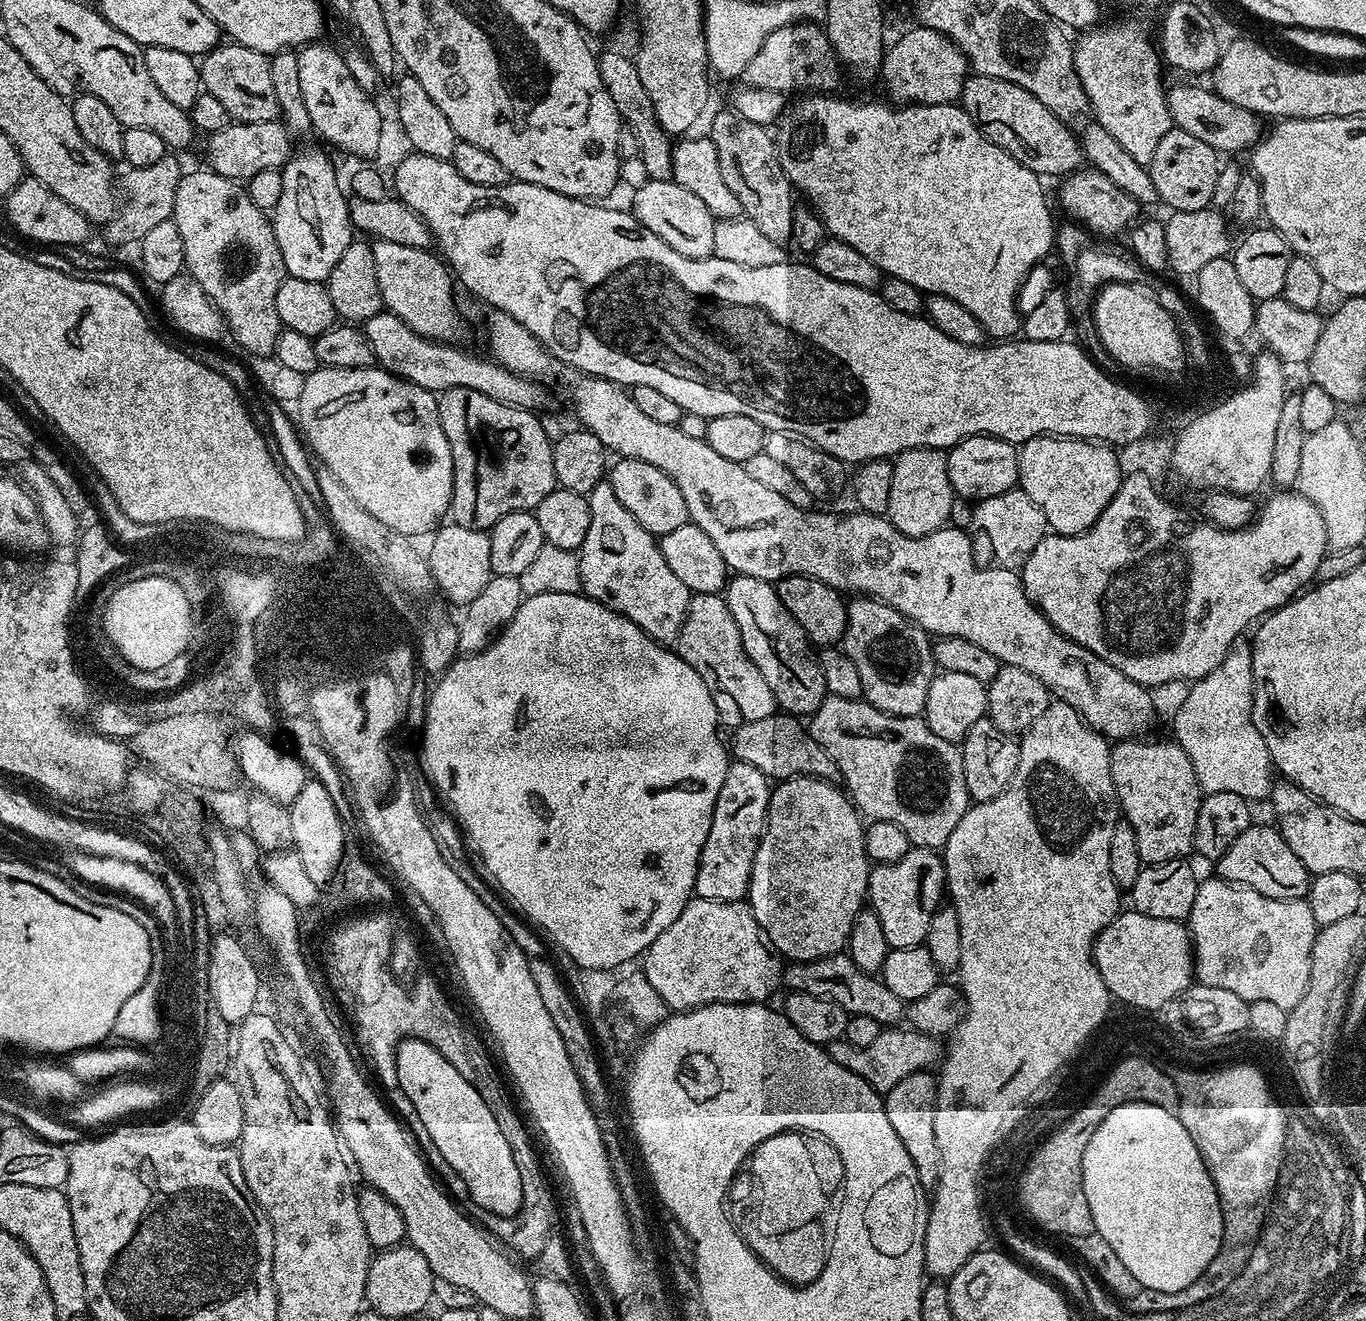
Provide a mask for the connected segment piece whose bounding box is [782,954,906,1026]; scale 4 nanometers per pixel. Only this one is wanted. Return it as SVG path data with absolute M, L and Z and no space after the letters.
M847 954L823 956L817 960L792 962L783 969L782 984L785 989L814 994L814 998L826 998L826 1002L834 1002L844 1012L874 1018L881 1026L896 1026L905 1019L906 1004L877 978L873 973L858 970Z

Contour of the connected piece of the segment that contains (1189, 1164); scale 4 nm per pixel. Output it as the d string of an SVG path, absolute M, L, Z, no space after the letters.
M1130 1101L1128 1104L1122 1104L1110 1111L1110 1114L1102 1119L1100 1127L1093 1137L1096 1140L1096 1152L1092 1152L1092 1166L1090 1166L1092 1188L1088 1192L1088 1200L1094 1201L1096 1223L1102 1225L1104 1233L1110 1234L1112 1248L1120 1251L1120 1256L1128 1256L1128 1260L1138 1260L1138 1268L1144 1272L1146 1280L1164 1280L1164 1282L1172 1282L1178 1286L1188 1284L1192 1280L1192 1276L1196 1276L1196 1272L1200 1272L1200 1267L1203 1264L1208 1264L1216 1246L1222 1246L1222 1240L1218 1234L1218 1210L1214 1210L1215 1193L1211 1192L1210 1185L1208 1185L1208 1180L1212 1175L1202 1168L1200 1157L1194 1158L1197 1151L1197 1147L1194 1146L1194 1138L1191 1137L1190 1132L1175 1111L1142 1101Z

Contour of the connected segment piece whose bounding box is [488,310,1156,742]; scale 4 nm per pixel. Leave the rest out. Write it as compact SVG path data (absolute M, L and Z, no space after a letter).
M495 310L489 311L488 316L488 348L491 359L500 364L506 370L510 370L514 374L522 374L529 376L533 380L541 382L553 382L560 375L565 372L564 380L572 387L572 404L576 407L576 416L581 420L583 427L587 431L593 432L598 438L598 442L602 442L602 446L609 453L617 452L617 457L625 460L637 460L638 462L650 462L650 466L658 466L658 470L662 470L662 474L666 474L666 478L670 478L678 486L678 490L682 490L682 498L686 498L686 510L688 511L688 519L691 523L696 524L702 528L703 533L707 535L714 542L715 549L719 551L722 559L725 560L727 566L733 573L741 576L749 576L750 578L762 578L763 580L785 580L787 576L809 576L818 582L826 582L826 586L835 588L841 594L863 594L866 596L873 596L876 600L886 602L886 606L894 606L894 610L898 610L898 614L902 614L910 622L914 622L923 632L931 634L936 638L943 638L945 636L957 636L958 638L966 638L966 642L974 642L974 646L982 646L982 650L989 651L994 654L994 658L999 660L1001 665L1010 664L1015 668L1026 670L1026 674L1034 674L1034 678L1038 678L1038 682L1042 682L1048 687L1049 693L1059 703L1069 704L1071 708L1078 713L1085 722L1087 722L1094 731L1100 733L1105 740L1115 742L1117 740L1131 740L1133 738L1140 738L1145 735L1144 732L1156 720L1156 704L1152 701L1153 693L1145 688L1143 684L1134 682L1130 678L1126 678L1126 674L1122 674L1122 670L1118 670L1114 666L1110 666L1110 662L1102 662L1102 658L1098 658L1098 654L1094 654L1090 650L1086 650L1080 644L1075 644L1069 636L1064 636L1055 628L1051 622L1045 617L1044 613L1033 604L1031 598L1026 594L1024 589L1024 581L1011 568L1002 568L999 566L991 566L992 568L979 568L976 565L976 560L972 557L972 540L960 528L952 528L953 526L945 526L939 528L936 532L931 532L925 536L907 536L902 534L892 525L891 520L887 515L876 515L861 510L853 510L849 516L839 516L836 512L807 512L804 508L799 508L799 503L796 500L787 500L782 498L782 494L778 494L778 490L774 490L770 486L766 486L763 482L758 482L754 478L750 478L750 474L746 474L743 464L738 462L730 462L730 458L722 458L722 454L714 451L714 446L710 446L707 440L699 440L698 438L689 438L687 434L682 434L682 430L678 426L666 426L663 422L654 422L654 418L650 418L642 410L638 410L638 406L634 406L631 395L621 385L615 384L613 380L603 380L600 376L589 376L587 374L577 374L575 371L566 371L565 365L560 361L555 360L544 347L538 342L538 338L534 338L530 334L530 330L526 330L526 326L522 326L522 322L518 322L510 314L505 312L498 312Z

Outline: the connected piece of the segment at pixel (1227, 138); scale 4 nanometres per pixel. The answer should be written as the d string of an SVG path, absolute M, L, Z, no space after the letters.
M1176 84L1167 89L1168 109L1173 125L1186 130L1186 134L1194 134L1194 138L1206 142L1206 146L1210 146L1217 154L1247 153L1255 148L1262 139L1261 117L1230 102L1211 87L1208 88L1199 88L1196 84Z

